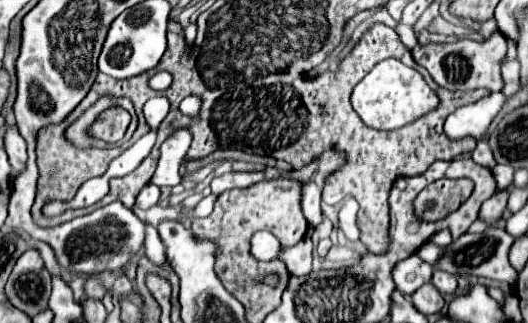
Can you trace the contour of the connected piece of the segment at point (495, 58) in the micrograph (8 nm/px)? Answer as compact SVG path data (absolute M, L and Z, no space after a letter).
M495 33L491 39L477 43L471 39L459 39L455 43L431 43L431 45L417 45L411 53L413 59L423 65L433 81L449 91L469 91L469 89L489 89L489 91L501 91L501 59L505 57L505 39L501 33Z

